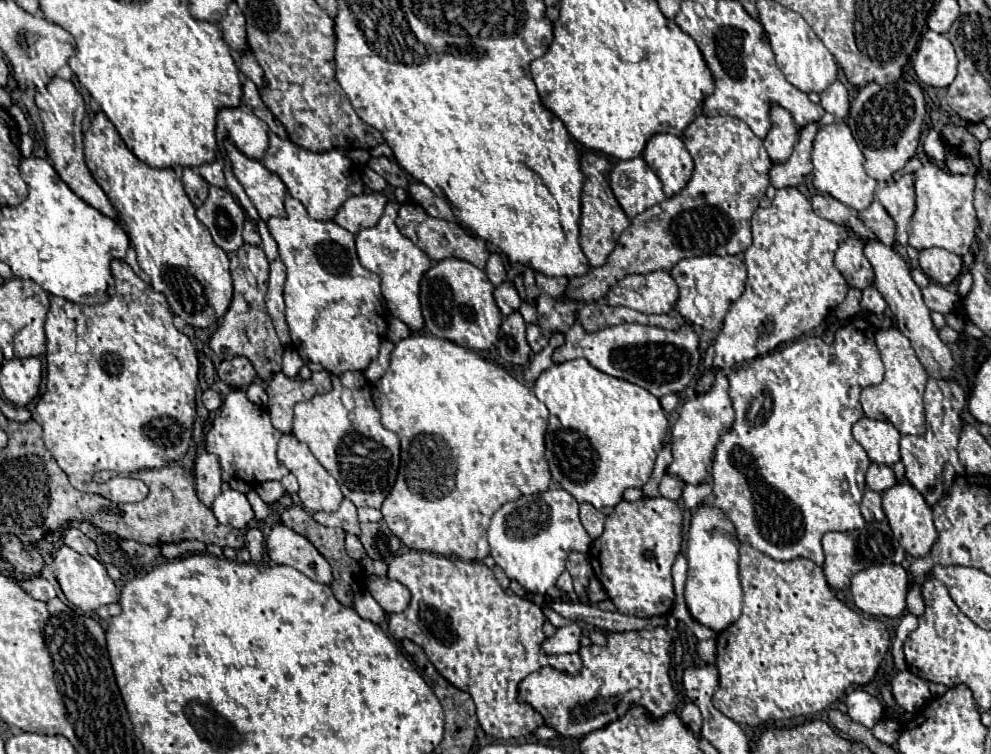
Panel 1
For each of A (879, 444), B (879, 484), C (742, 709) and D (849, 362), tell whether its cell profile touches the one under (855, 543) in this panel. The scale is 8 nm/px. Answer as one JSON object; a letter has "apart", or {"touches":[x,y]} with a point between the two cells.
{"A":"apart","B":"apart","C":{"touches":[827,580]},"D":{"touches":[837,531]}}

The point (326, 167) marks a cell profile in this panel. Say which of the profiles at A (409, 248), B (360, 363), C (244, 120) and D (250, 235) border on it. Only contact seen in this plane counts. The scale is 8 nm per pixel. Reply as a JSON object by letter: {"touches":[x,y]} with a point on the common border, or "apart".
{"A":"apart","B":{"touches":[307,210]},"C":{"touches":[267,146]},"D":"apart"}

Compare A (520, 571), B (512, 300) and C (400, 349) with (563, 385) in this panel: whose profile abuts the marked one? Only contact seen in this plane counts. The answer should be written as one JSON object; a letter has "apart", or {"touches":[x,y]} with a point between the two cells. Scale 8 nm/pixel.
{"A":{"touches":[569,492]},"B":"apart","C":{"touches":[545,432]}}

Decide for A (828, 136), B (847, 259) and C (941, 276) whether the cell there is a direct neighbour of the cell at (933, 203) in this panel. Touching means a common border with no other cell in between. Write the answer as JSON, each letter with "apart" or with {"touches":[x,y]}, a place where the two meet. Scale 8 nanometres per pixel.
{"A":"apart","B":"apart","C":{"touches":[943,249]}}

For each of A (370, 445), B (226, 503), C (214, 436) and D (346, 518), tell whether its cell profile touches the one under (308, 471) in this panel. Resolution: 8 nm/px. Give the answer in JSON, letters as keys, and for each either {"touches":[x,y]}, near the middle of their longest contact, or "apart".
{"A":{"touches":[319,462]},"B":"apart","C":{"touches":[277,456]},"D":{"touches":[329,511]}}

